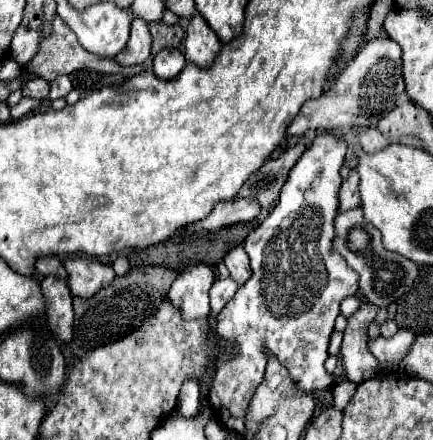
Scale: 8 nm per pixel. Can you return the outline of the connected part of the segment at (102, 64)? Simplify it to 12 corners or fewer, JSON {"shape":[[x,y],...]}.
{"shape":[[60,16],[22,70],[52,82],[86,68],[134,76],[152,66],[120,66],[78,44]]}

